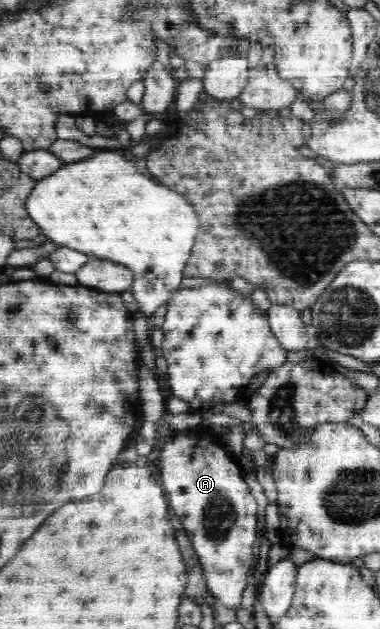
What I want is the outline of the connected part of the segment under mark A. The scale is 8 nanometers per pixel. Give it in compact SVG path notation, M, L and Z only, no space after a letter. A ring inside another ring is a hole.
M176 430L178 435L170 443L164 445L158 464L162 470L164 489L168 489L168 502L171 503L174 515L180 519L182 529L188 533L192 547L201 563L202 574L206 580L206 588L212 593L216 602L226 609L239 609L242 595L248 585L248 573L254 566L252 563L252 545L258 527L256 526L256 499L250 495L250 489L244 481L247 465L234 463L226 455L226 451L206 437L196 437L196 431Z

